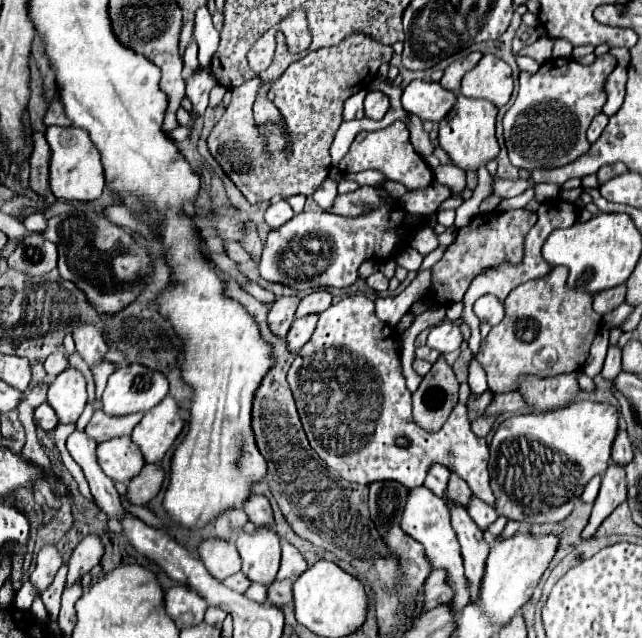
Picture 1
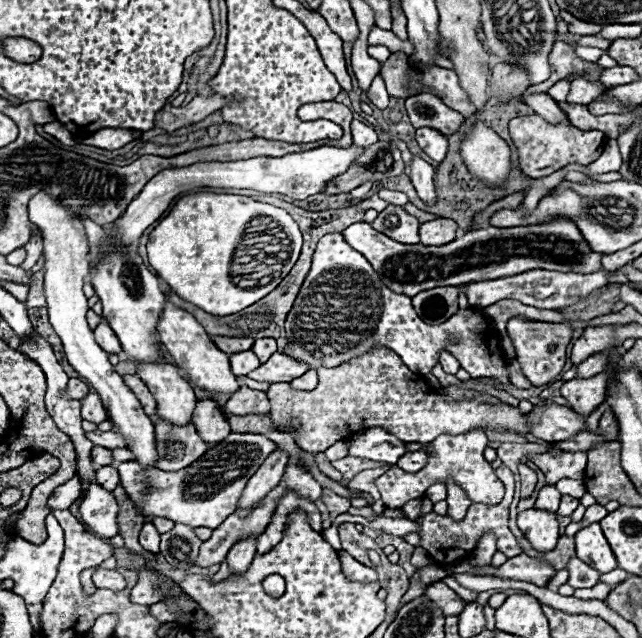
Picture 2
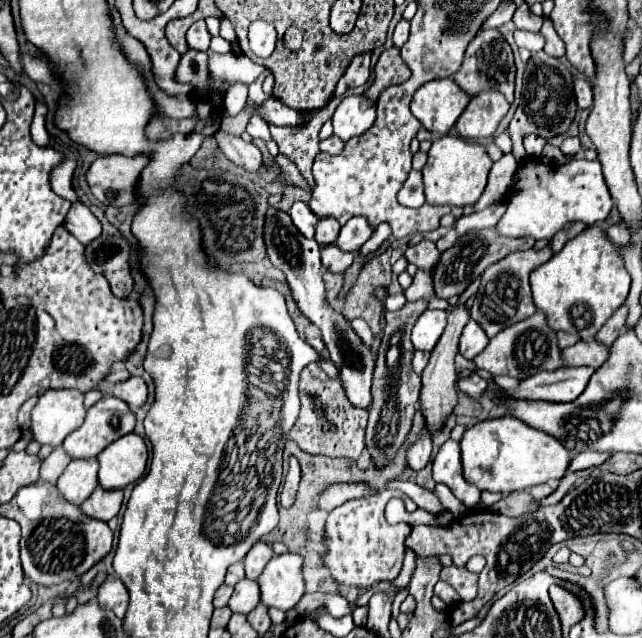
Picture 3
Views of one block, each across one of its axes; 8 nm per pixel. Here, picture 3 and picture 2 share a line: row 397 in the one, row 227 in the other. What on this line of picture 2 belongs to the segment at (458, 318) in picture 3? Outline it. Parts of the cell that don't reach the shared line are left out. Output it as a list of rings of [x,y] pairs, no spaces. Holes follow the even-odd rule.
[[[436,218],[420,226],[420,240],[424,246],[442,246],[456,238],[456,222],[448,218]]]

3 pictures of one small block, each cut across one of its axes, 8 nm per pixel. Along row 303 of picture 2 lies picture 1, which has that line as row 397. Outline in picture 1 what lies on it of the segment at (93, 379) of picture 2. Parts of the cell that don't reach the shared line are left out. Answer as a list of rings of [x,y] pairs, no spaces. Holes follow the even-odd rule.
[[[68,366],[48,388],[48,404],[58,414],[60,424],[76,422],[86,406],[86,380],[80,370]]]

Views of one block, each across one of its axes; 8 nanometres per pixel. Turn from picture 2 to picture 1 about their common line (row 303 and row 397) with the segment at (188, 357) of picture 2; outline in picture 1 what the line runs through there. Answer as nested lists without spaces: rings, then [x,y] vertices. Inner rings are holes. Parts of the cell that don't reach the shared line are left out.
[[[166,396],[136,424],[132,430],[132,442],[144,454],[146,462],[160,462],[178,438],[182,426],[184,420],[178,414],[178,404]]]

